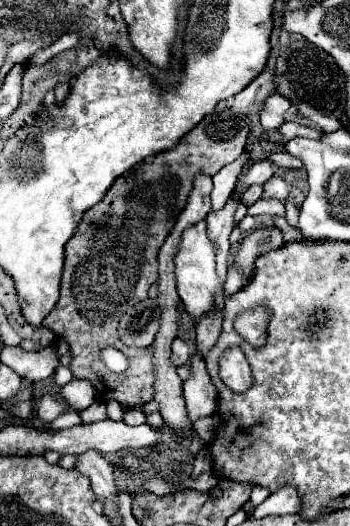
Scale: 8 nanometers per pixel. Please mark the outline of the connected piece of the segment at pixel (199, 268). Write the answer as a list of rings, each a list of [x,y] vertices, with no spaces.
[[[198,221],[196,225],[190,225],[182,231],[180,249],[174,255],[174,275],[176,275],[176,287],[178,295],[184,301],[188,313],[198,323],[204,313],[208,313],[214,305],[214,293],[222,287],[222,283],[216,277],[216,261],[214,261],[214,247],[212,241],[206,235],[206,221]]]

